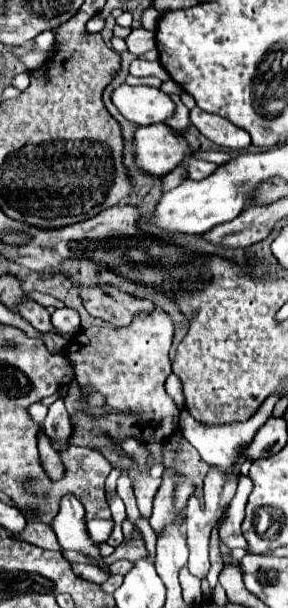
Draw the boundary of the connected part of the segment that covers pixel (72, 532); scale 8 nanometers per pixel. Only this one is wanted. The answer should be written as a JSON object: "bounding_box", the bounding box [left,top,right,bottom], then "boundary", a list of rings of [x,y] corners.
{"bounding_box":[50,493,104,569],"boundary":[[[68,493],[60,499],[58,515],[52,519],[50,527],[56,533],[62,549],[74,549],[84,557],[88,557],[94,567],[104,569],[98,543],[90,539],[84,515],[86,515],[84,505],[72,493]]]}

